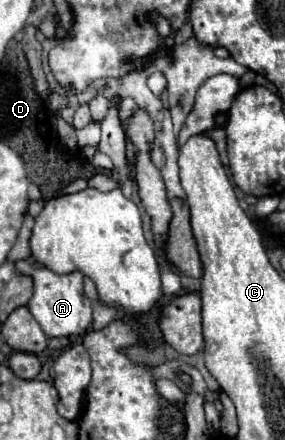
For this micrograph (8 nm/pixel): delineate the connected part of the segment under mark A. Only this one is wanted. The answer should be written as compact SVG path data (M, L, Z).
M16 261L16 269L34 279L34 295L28 303L30 313L40 323L48 337L70 337L84 335L92 325L92 303L82 293L82 273L74 271L68 275L56 275L46 267L32 265L28 261Z

